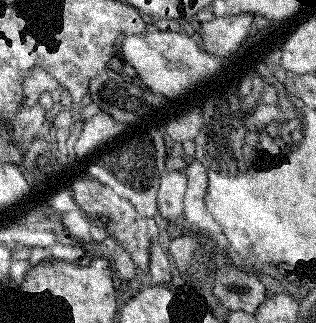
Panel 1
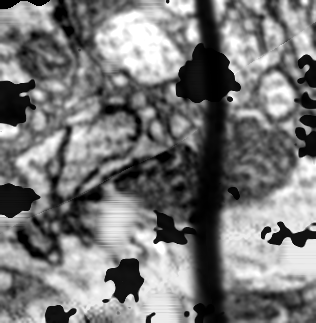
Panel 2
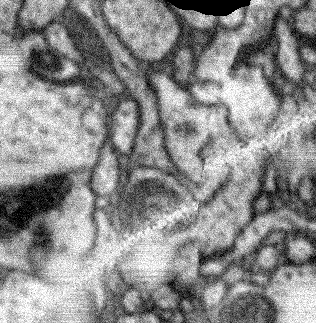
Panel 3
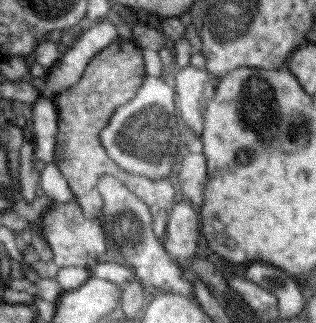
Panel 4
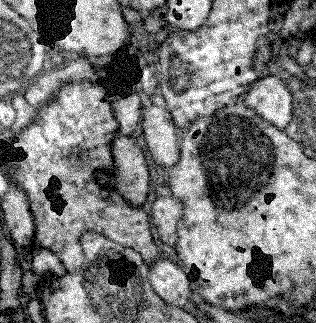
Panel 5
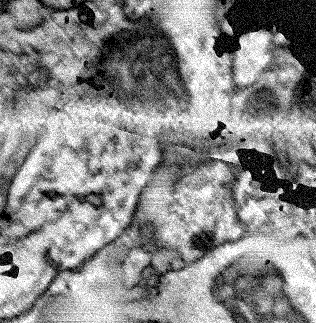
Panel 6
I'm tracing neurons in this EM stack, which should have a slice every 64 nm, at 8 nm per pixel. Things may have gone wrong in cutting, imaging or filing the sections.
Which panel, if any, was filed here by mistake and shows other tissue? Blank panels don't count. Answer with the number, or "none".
6

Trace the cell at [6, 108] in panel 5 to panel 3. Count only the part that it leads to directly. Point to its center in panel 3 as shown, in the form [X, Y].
[268, 257]

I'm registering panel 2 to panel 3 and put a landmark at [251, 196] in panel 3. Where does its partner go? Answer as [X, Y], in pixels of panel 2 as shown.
[59, 175]

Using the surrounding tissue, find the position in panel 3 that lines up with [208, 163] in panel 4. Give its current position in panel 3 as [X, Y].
[95, 183]

